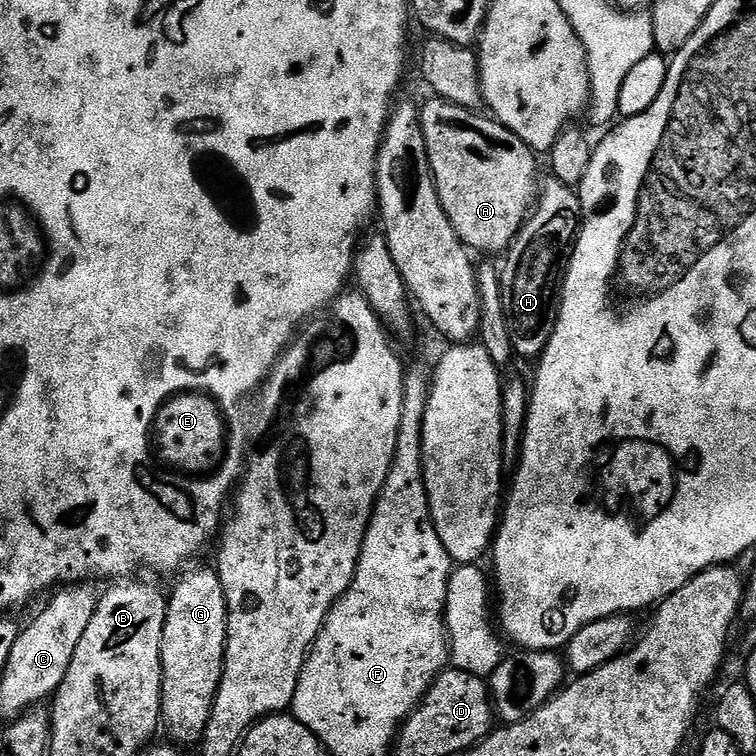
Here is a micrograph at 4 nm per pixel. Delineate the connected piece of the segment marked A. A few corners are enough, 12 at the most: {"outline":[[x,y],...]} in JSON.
{"outline":[[431,99],[442,210],[503,253],[538,199],[537,153],[491,115]]}

